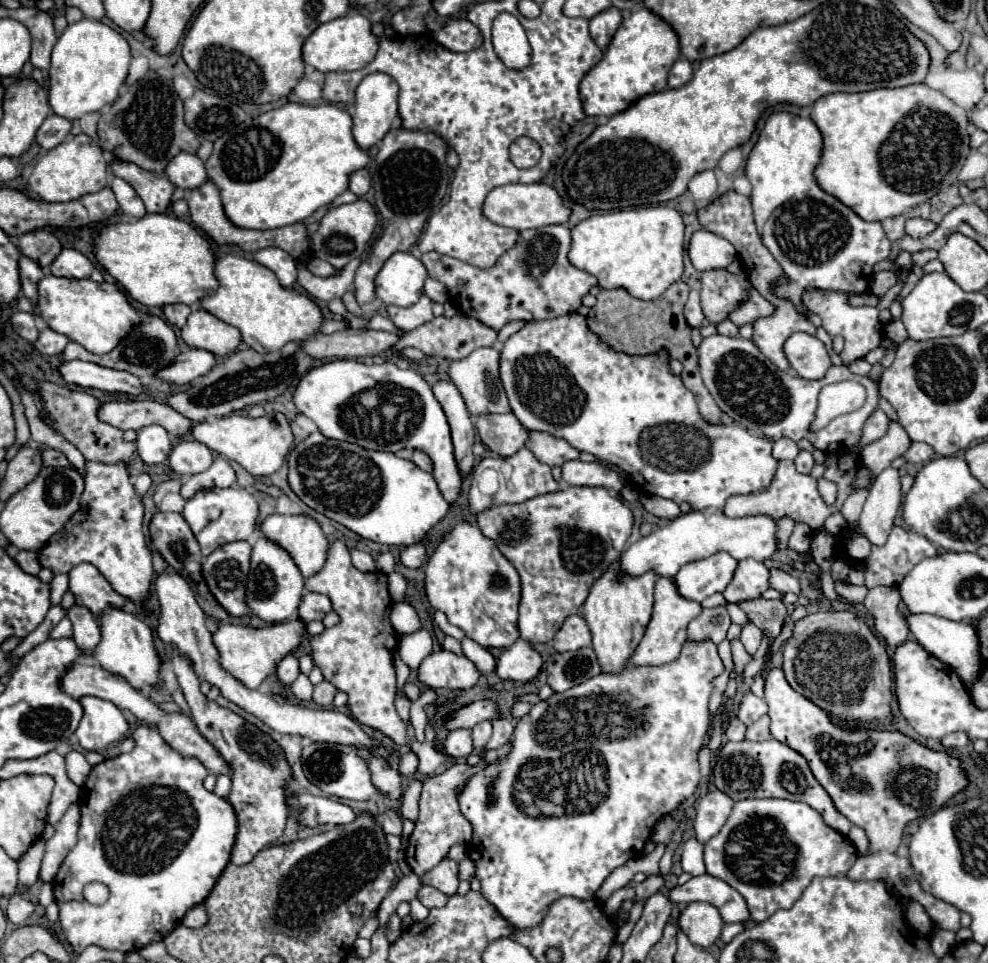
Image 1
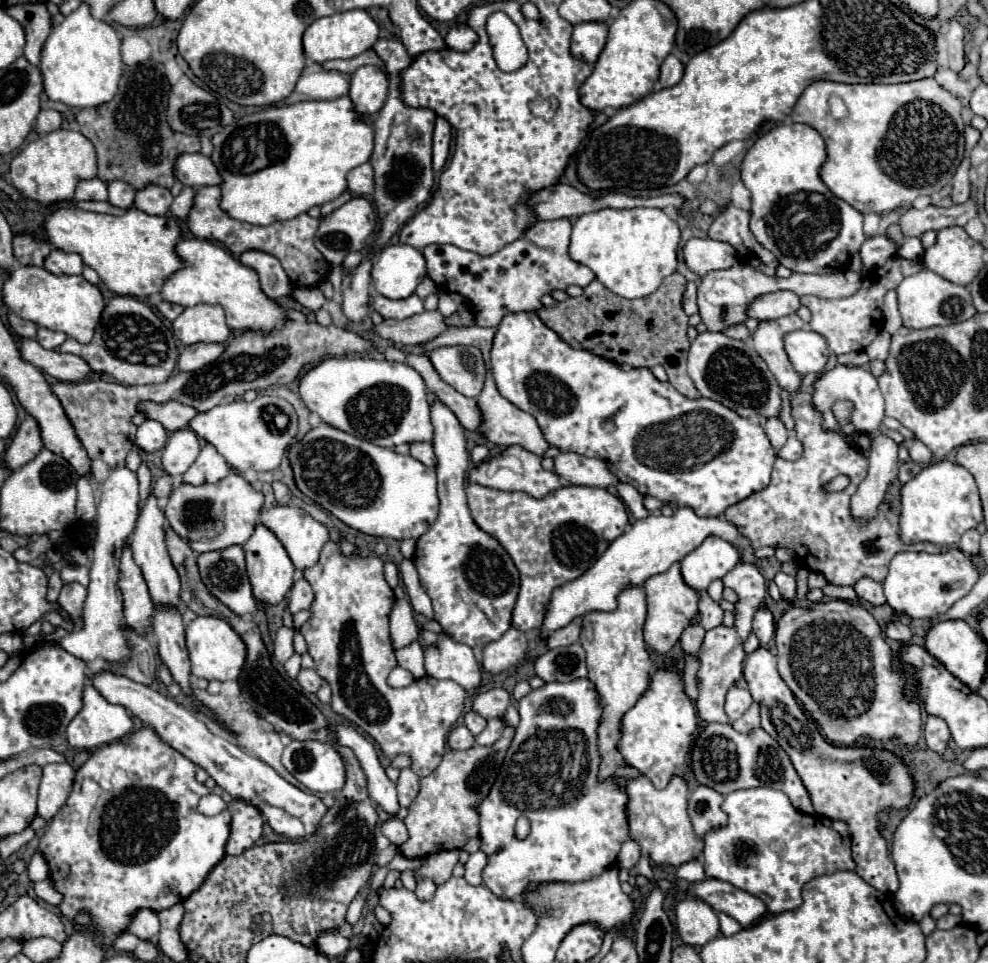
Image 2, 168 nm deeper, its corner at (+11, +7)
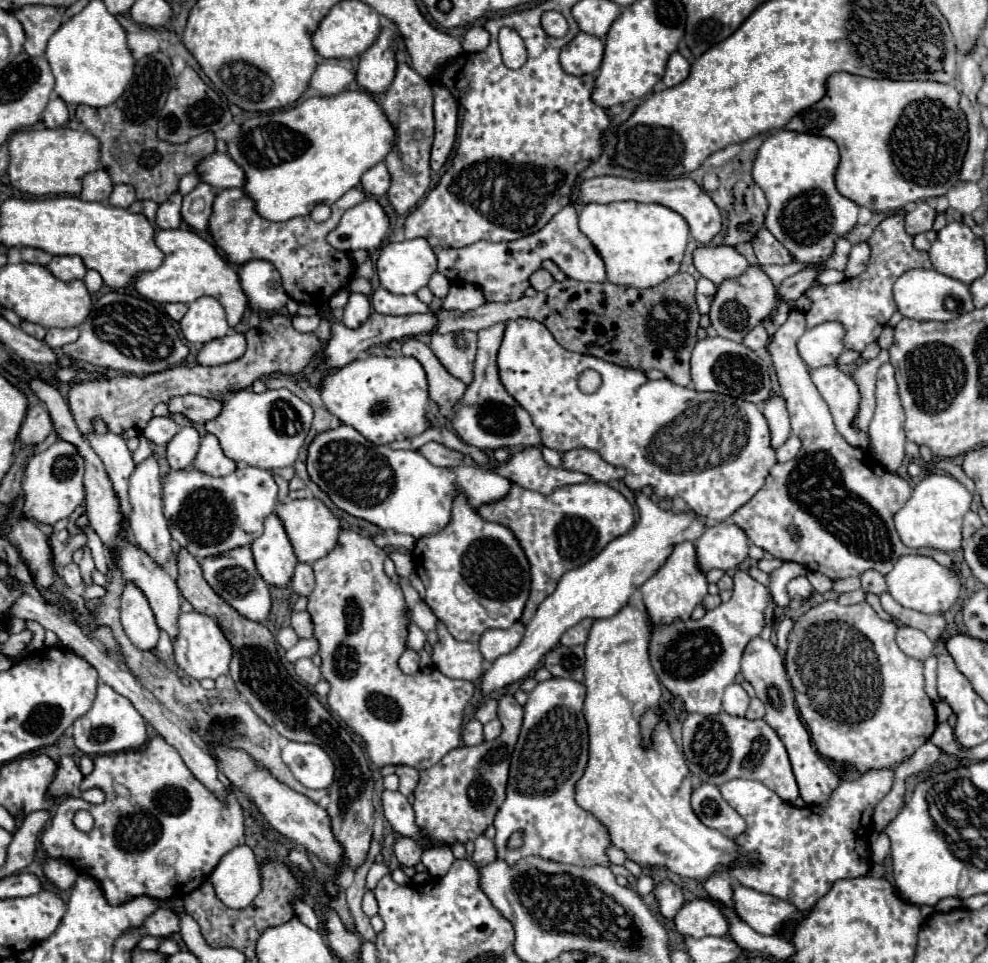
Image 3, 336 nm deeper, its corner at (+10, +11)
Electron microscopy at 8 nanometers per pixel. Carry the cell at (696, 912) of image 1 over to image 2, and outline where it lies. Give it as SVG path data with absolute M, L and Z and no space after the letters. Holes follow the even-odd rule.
M683 898L675 906L677 932L689 946L703 946L719 934L717 912L703 900Z

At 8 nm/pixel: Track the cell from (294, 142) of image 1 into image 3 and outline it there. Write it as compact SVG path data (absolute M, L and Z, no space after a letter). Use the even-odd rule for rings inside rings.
M344 90L336 96L314 96L288 110L264 112L242 124L240 132L226 142L228 156L246 172L244 192L254 200L254 210L272 222L310 214L316 204L334 204L342 194L360 184L360 176L382 162L392 150L394 128L368 92Z

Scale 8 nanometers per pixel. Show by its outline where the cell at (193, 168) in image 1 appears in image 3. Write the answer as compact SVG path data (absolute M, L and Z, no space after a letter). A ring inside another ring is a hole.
M212 152L210 156L202 158L196 166L196 174L202 182L210 184L216 190L240 188L244 184L242 168L222 152Z

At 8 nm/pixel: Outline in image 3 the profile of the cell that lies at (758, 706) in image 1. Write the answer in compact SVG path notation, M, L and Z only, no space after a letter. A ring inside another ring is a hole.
M730 684L724 692L724 698L722 698L724 710L732 716L744 716L746 708L748 708L748 702L750 702L750 698L740 684Z

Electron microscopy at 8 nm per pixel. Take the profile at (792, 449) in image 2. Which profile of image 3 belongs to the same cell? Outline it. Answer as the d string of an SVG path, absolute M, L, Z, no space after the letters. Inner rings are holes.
M790 436L778 450L776 450L776 458L778 458L778 462L788 462L788 460L792 460L796 454L798 454L798 450L800 450L800 446L802 446L802 442L798 440L798 436Z

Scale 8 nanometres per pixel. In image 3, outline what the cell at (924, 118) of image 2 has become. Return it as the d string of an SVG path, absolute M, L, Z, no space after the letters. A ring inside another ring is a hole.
M838 72L838 74L832 74L826 82L826 94L822 100L818 100L814 104L814 108L794 116L786 126L796 126L796 130L802 130L802 132L812 132L812 134L820 134L820 136L826 136L830 140L834 140L838 144L838 150L840 150L840 164L836 168L836 174L834 174L834 180L836 180L836 188L842 196L846 196L848 200L856 202L858 206L866 206L870 208L872 212L886 212L886 210L898 210L902 208L904 204L908 202L916 202L916 200L926 200L926 198L932 198L932 196L942 196L946 194L956 182L958 182L958 172L960 172L960 166L962 166L962 158L966 154L966 134L968 134L968 128L966 128L966 118L964 118L964 112L960 110L958 106L958 100L960 100L960 94L958 90L952 86L952 84L942 84L942 82L930 82L930 80L924 80L924 82L896 82L896 80L872 80L872 78L864 78L864 76L854 76L854 74L848 74L848 72Z

